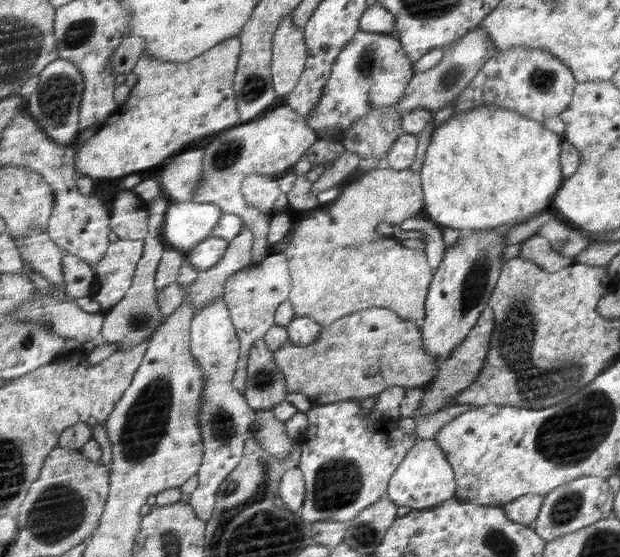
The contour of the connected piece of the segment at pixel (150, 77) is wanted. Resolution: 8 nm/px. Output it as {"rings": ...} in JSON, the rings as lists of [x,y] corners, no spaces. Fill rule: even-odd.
{"rings":[[[232,37],[189,62],[157,60],[145,53],[135,68],[134,72],[140,81],[132,90],[129,100],[118,107],[114,116],[106,120],[99,132],[78,152],[75,162],[77,176],[87,176],[94,180],[115,179],[133,173],[153,172],[153,166],[163,168],[163,162],[171,156],[175,157],[187,144],[235,126],[239,122],[239,112],[233,91],[233,79],[242,51],[243,45],[240,44],[239,38]]]}

